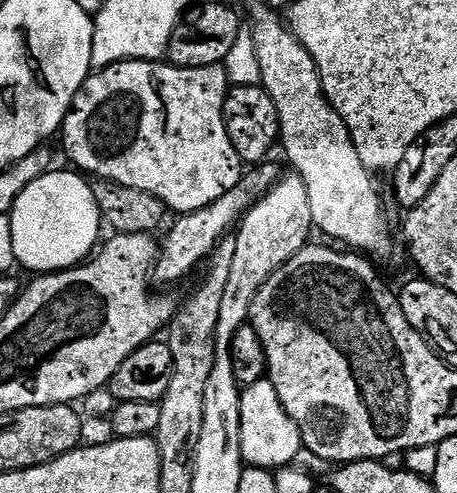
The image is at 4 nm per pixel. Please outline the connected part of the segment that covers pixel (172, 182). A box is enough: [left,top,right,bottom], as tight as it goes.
[65,61,243,214]

